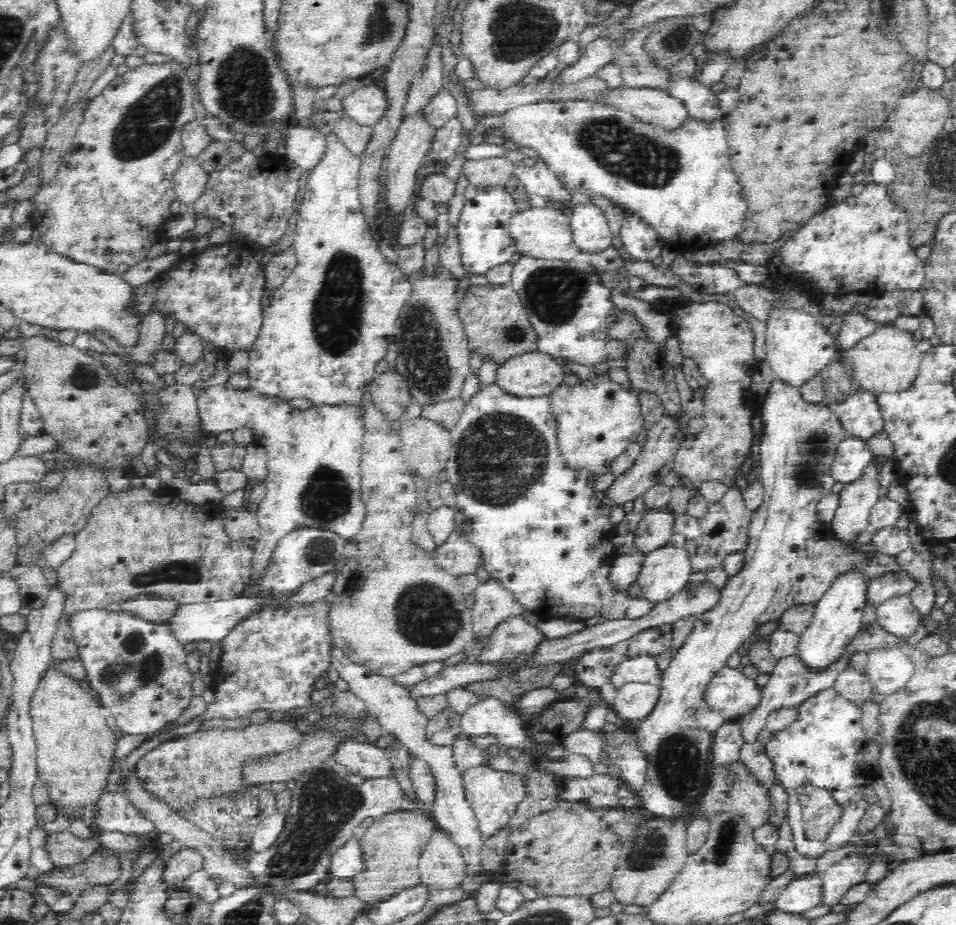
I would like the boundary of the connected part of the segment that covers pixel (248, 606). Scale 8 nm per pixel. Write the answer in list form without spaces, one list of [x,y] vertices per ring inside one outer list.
[[[238,596],[238,598],[211,602],[210,604],[194,603],[179,605],[174,611],[174,616],[172,616],[166,624],[170,627],[174,638],[176,638],[182,646],[186,646],[186,644],[190,644],[190,642],[211,642],[216,644],[229,633],[229,630],[242,617],[245,617],[248,613],[257,611],[270,601],[271,600],[267,600],[267,598]]]

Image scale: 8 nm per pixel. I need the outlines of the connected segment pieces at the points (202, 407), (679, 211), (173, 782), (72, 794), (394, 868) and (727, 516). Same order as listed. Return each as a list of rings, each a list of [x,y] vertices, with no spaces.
[[[230,381],[204,388],[196,396],[196,400],[200,427],[206,434],[218,435],[220,432],[249,428],[254,435],[254,444],[263,446],[267,454],[267,473],[264,480],[266,495],[260,502],[256,515],[262,536],[254,548],[251,579],[257,579],[263,573],[278,541],[292,530],[317,528],[334,532],[348,541],[354,541],[367,517],[367,505],[360,491],[364,414],[351,406],[344,408],[326,404],[313,405],[305,410],[294,409],[283,400],[262,396],[252,388],[237,389],[230,384]]]
[[[566,100],[518,105],[491,115],[473,114],[481,134],[499,132],[503,140],[533,148],[568,192],[603,196],[632,209],[668,247],[677,253],[692,252],[734,237],[744,226],[745,202],[734,180],[723,119],[701,121],[690,117],[675,129],[640,122],[635,116],[599,102]]]
[[[289,720],[250,724],[236,729],[213,728],[177,737],[142,756],[136,765],[140,785],[173,809],[187,808],[196,799],[237,793],[247,786],[242,783],[240,770],[246,760],[264,755],[276,755],[293,750],[303,736]]]
[[[49,666],[40,677],[30,707],[34,720],[38,779],[42,780],[48,790],[49,803],[54,804],[58,813],[66,813],[70,819],[79,816],[90,826],[93,824],[93,802],[106,789],[113,767],[111,758],[117,746],[116,736],[108,727],[105,710],[87,685],[54,666]]]
[[[402,810],[394,811],[374,819],[366,830],[360,831],[364,870],[352,881],[356,885],[354,896],[362,899],[366,907],[421,884],[419,858],[438,829],[436,823],[428,824],[430,819],[430,815],[404,816]]]
[[[732,486],[720,497],[718,502],[708,504],[708,512],[700,518],[674,514],[673,533],[670,543],[676,548],[686,550],[691,562],[692,572],[706,572],[716,566],[723,564],[726,556],[736,552],[743,552],[747,543],[747,530],[753,512],[746,509],[738,487]]]

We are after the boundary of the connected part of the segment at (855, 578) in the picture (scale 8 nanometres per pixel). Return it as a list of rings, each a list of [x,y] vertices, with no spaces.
[[[850,567],[833,578],[832,584],[814,605],[812,620],[800,635],[797,647],[800,659],[814,669],[831,665],[845,650],[862,626],[864,608],[868,605],[869,578],[862,569]]]

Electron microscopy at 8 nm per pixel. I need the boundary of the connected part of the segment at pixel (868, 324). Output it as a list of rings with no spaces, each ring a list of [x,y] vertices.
[[[853,311],[843,315],[834,330],[836,342],[841,352],[850,350],[859,340],[873,333],[878,326],[873,320],[866,318],[862,312]]]

